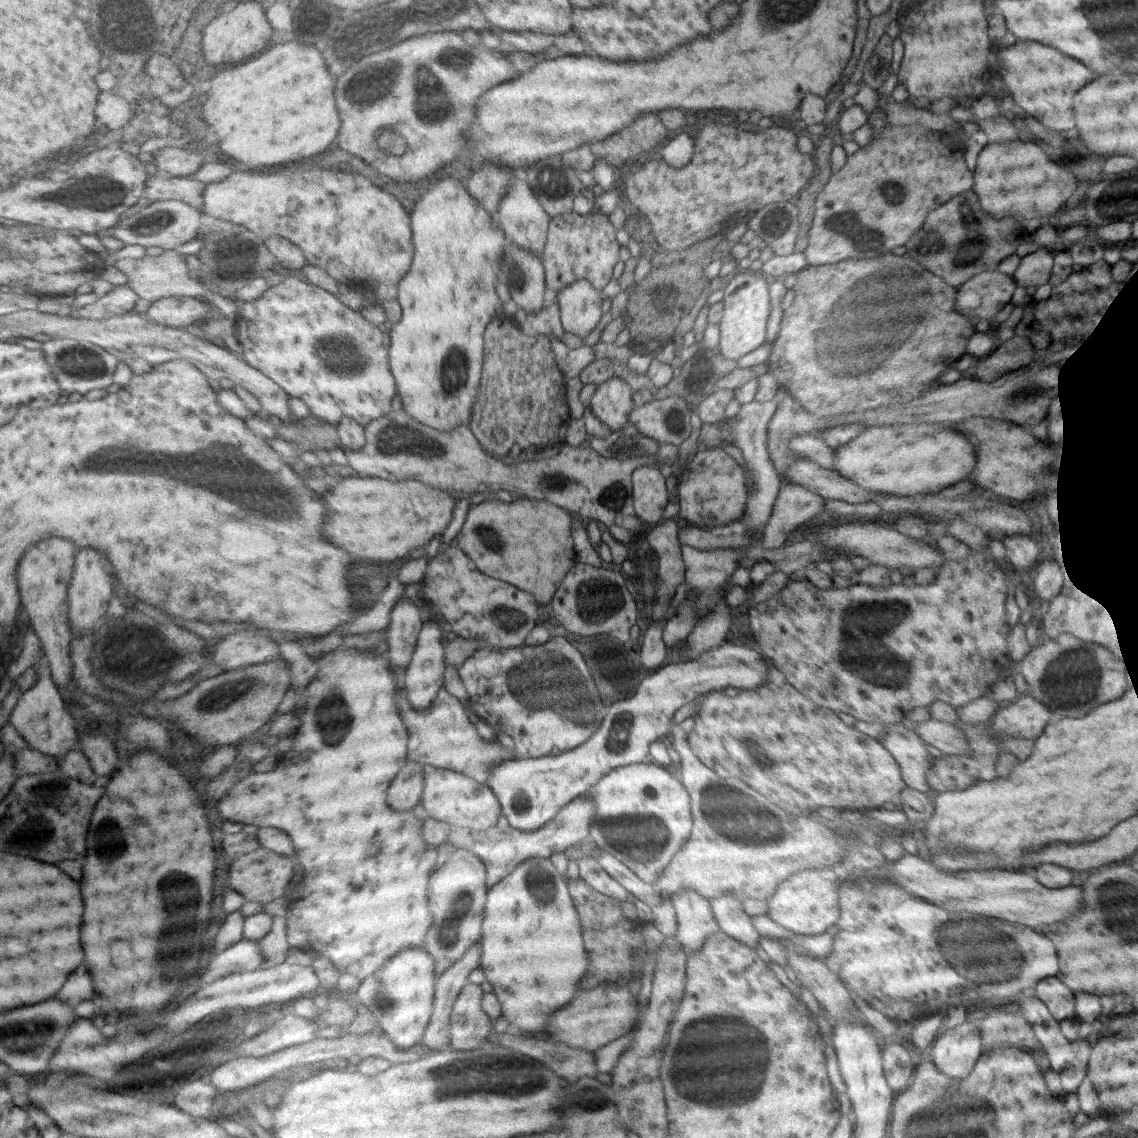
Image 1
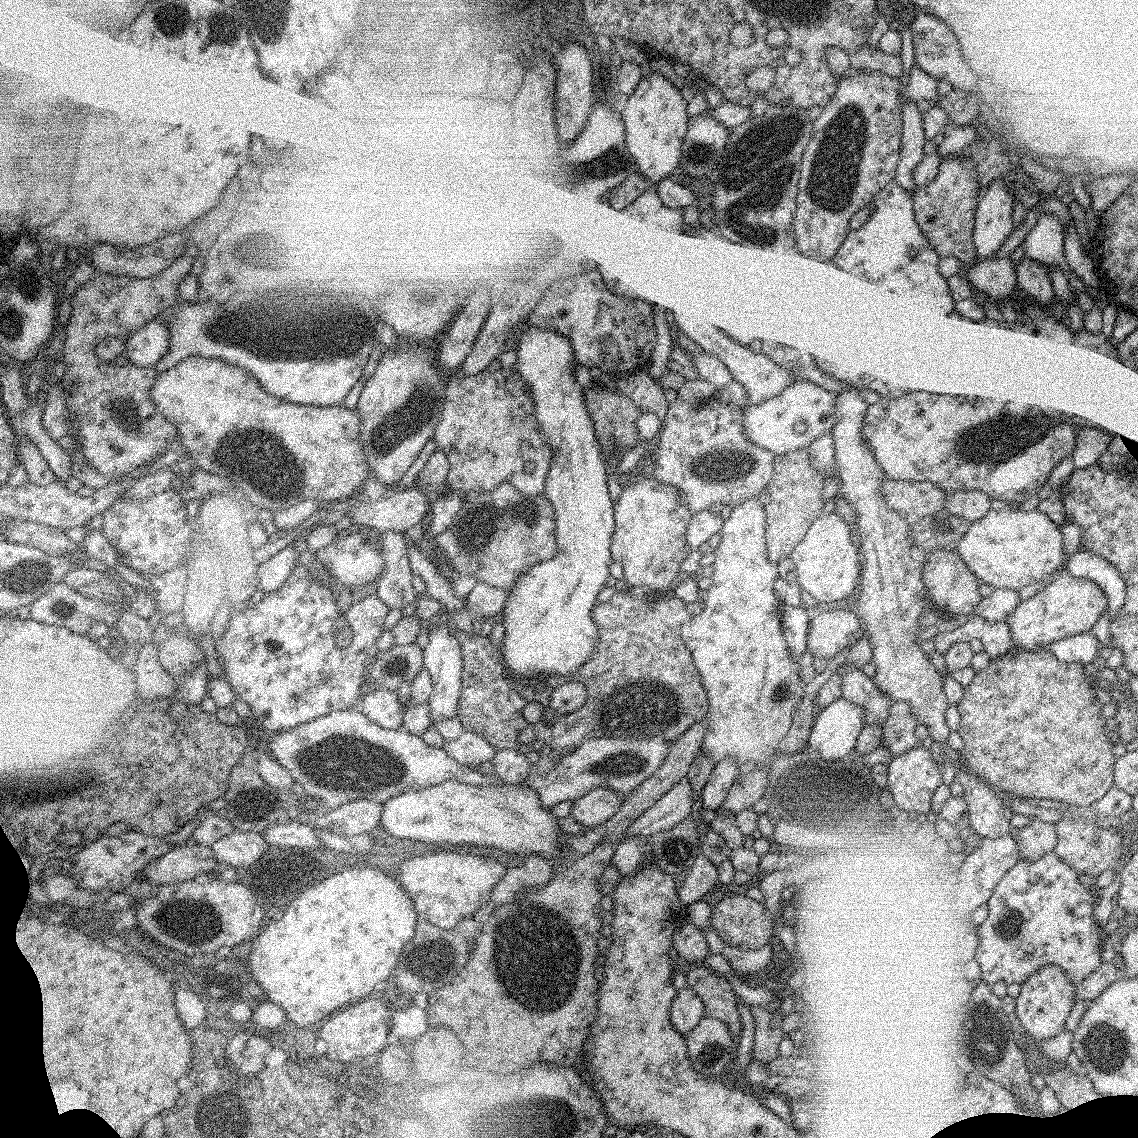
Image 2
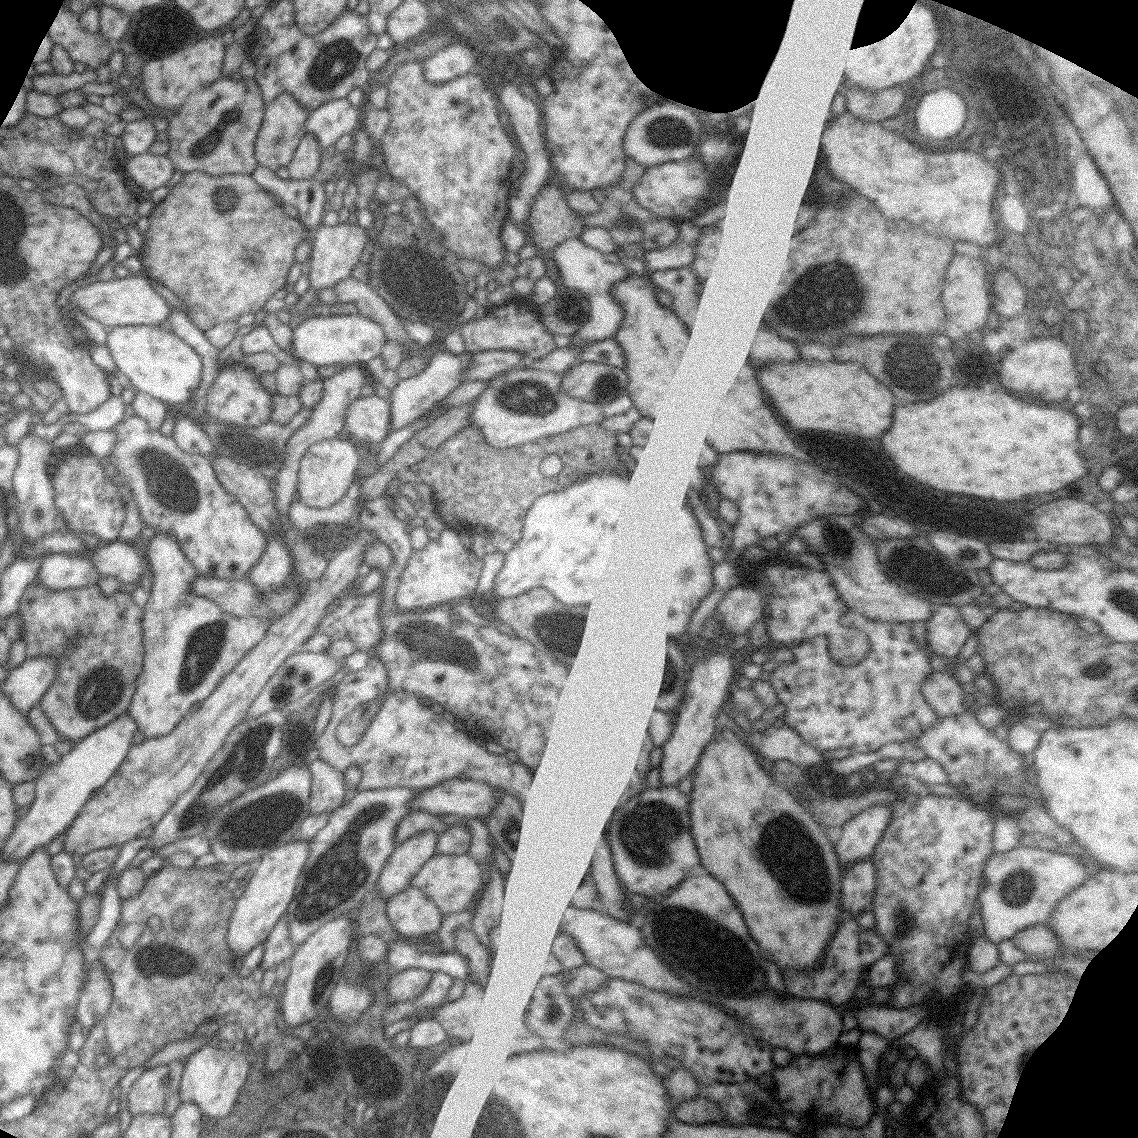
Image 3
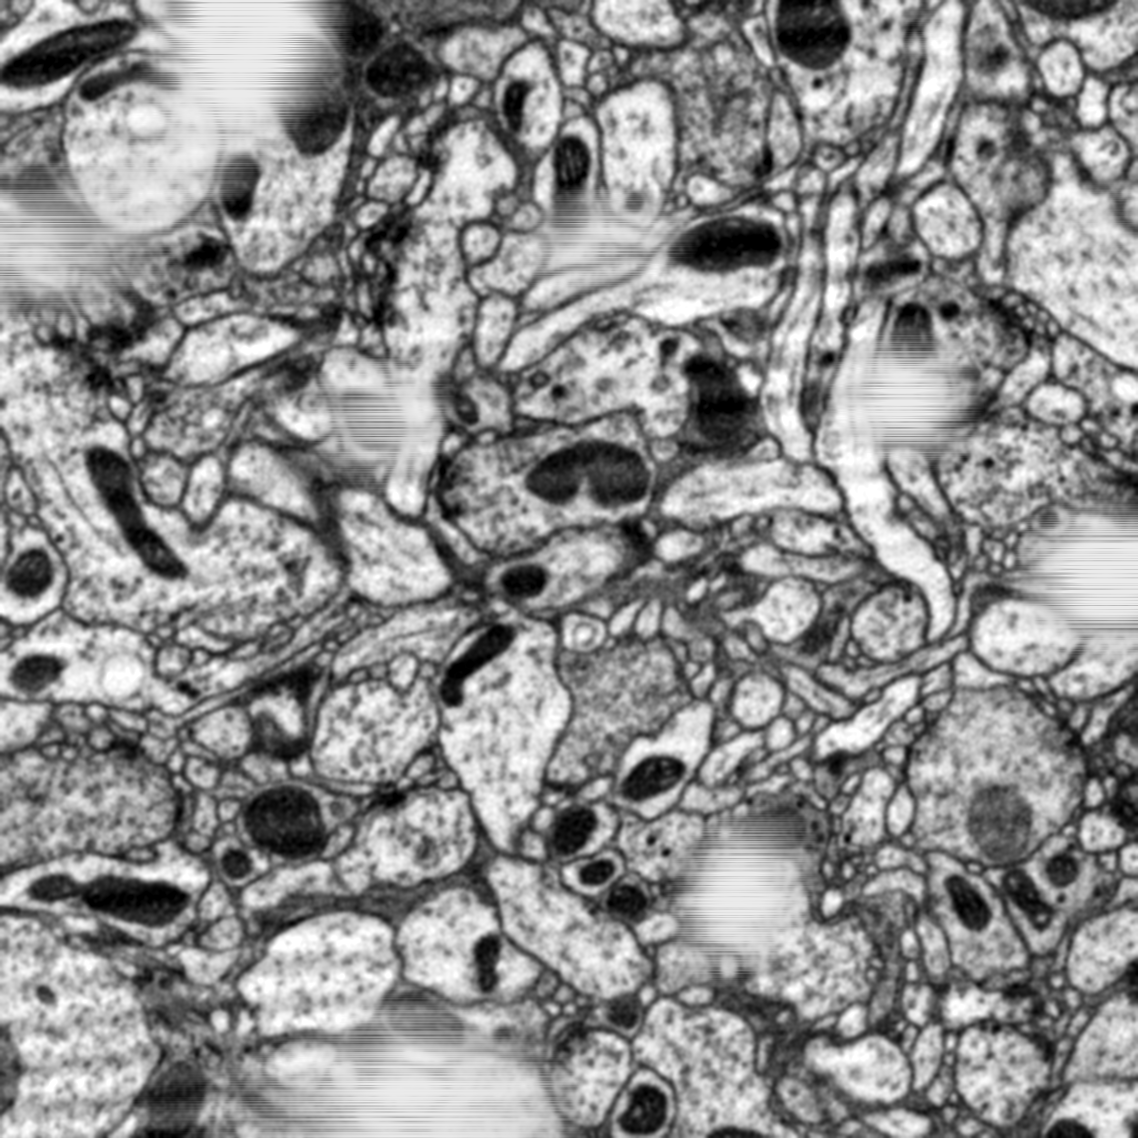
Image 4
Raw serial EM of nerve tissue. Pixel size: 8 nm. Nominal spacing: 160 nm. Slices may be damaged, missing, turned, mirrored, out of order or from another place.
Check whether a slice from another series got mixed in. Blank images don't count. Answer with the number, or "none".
none

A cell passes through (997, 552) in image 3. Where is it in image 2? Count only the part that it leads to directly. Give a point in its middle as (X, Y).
(241, 849)

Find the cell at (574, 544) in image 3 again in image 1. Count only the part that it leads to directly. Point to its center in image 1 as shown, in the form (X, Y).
(438, 366)

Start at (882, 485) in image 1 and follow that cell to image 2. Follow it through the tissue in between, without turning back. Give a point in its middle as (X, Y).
(1010, 550)

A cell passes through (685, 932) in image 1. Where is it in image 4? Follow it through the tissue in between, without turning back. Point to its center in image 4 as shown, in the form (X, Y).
(781, 397)

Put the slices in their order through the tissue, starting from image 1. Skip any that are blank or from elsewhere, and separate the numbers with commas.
1, 4, 3, 2

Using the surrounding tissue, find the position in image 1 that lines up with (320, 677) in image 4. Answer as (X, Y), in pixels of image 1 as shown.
(251, 390)

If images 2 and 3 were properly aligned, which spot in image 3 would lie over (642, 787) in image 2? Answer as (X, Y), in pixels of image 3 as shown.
(568, 380)

